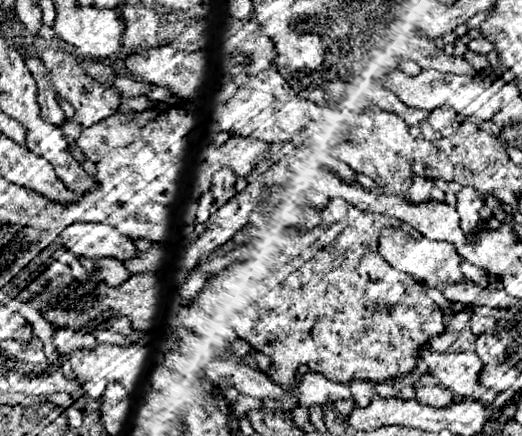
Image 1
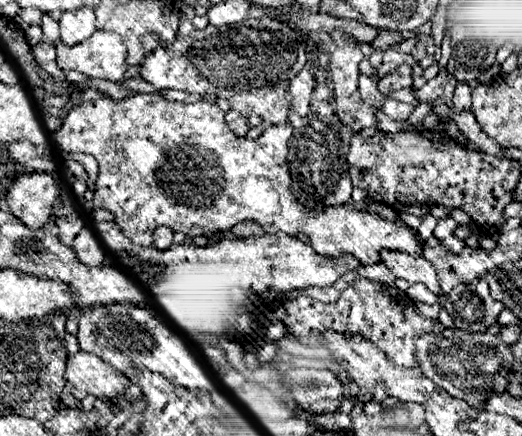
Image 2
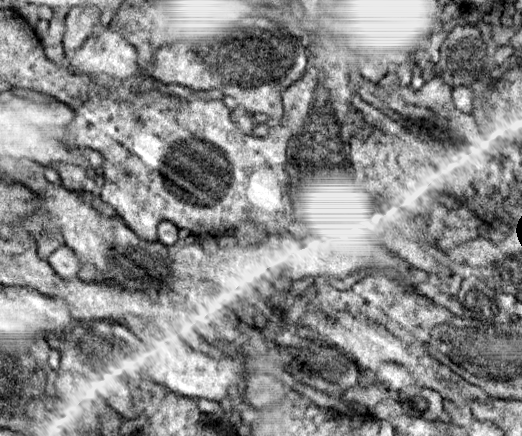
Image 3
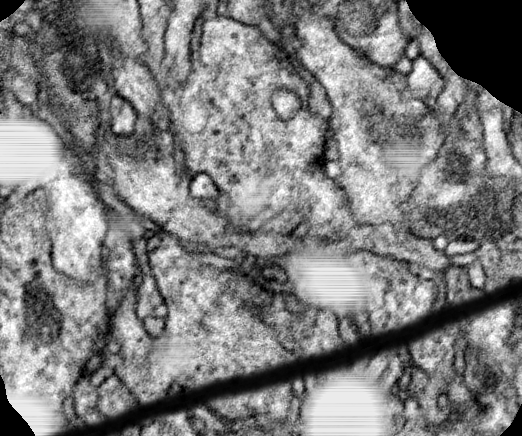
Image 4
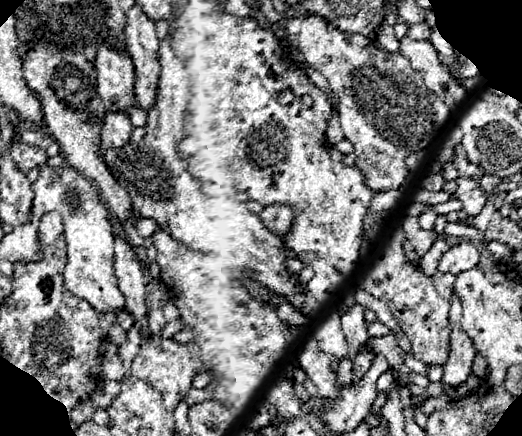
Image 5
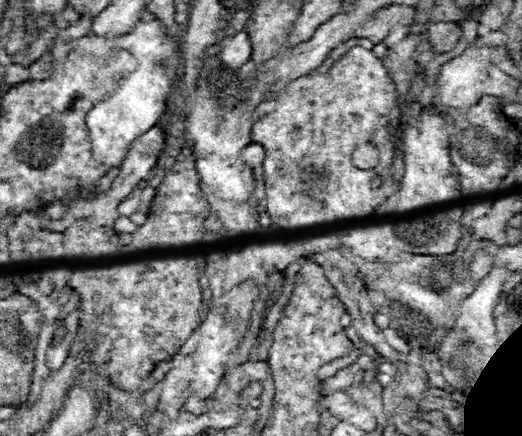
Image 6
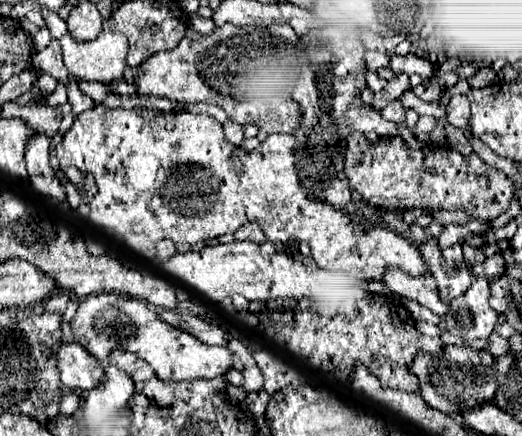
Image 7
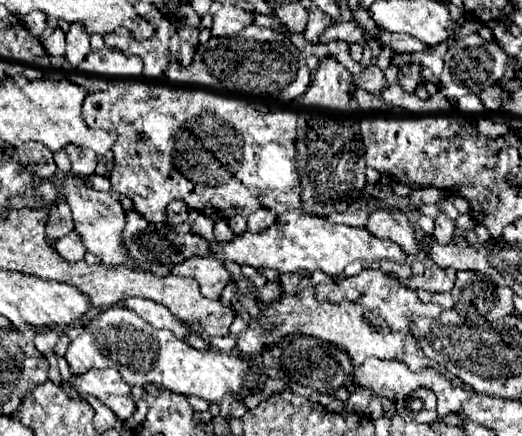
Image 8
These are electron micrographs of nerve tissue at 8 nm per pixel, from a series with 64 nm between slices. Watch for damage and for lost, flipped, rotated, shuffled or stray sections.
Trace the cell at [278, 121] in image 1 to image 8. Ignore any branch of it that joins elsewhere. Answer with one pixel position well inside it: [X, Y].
[258, 73]

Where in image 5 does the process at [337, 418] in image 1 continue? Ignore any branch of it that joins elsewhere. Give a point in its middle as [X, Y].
[206, 419]

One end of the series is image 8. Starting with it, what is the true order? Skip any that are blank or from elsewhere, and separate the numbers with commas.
8, 3, 2, 7, 5, 6, 4, 1

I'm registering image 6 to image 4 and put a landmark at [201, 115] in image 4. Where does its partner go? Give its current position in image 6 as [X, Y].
[295, 105]

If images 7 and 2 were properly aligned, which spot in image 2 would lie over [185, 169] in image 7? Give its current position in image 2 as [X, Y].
[187, 154]

